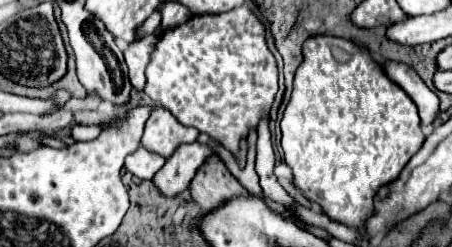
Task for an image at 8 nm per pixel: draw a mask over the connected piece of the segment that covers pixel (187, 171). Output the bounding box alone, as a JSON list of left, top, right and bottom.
[153,141,217,197]

